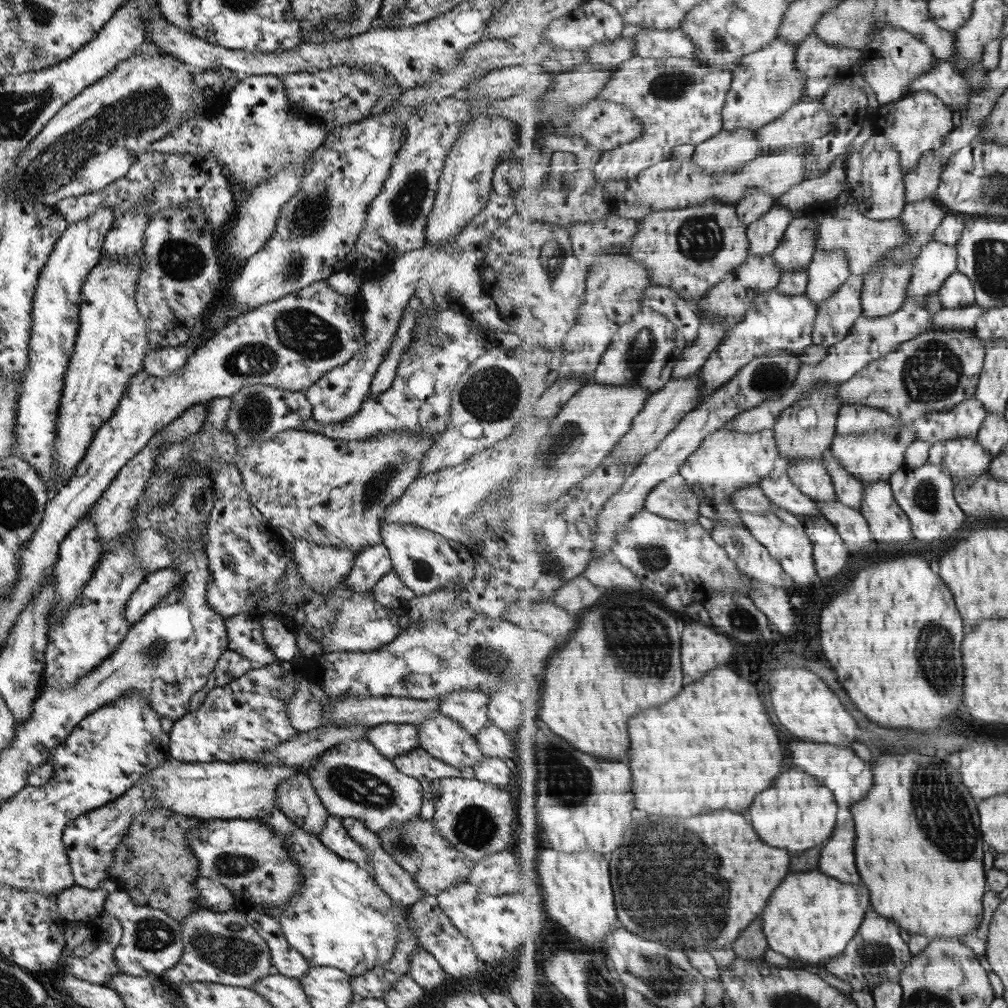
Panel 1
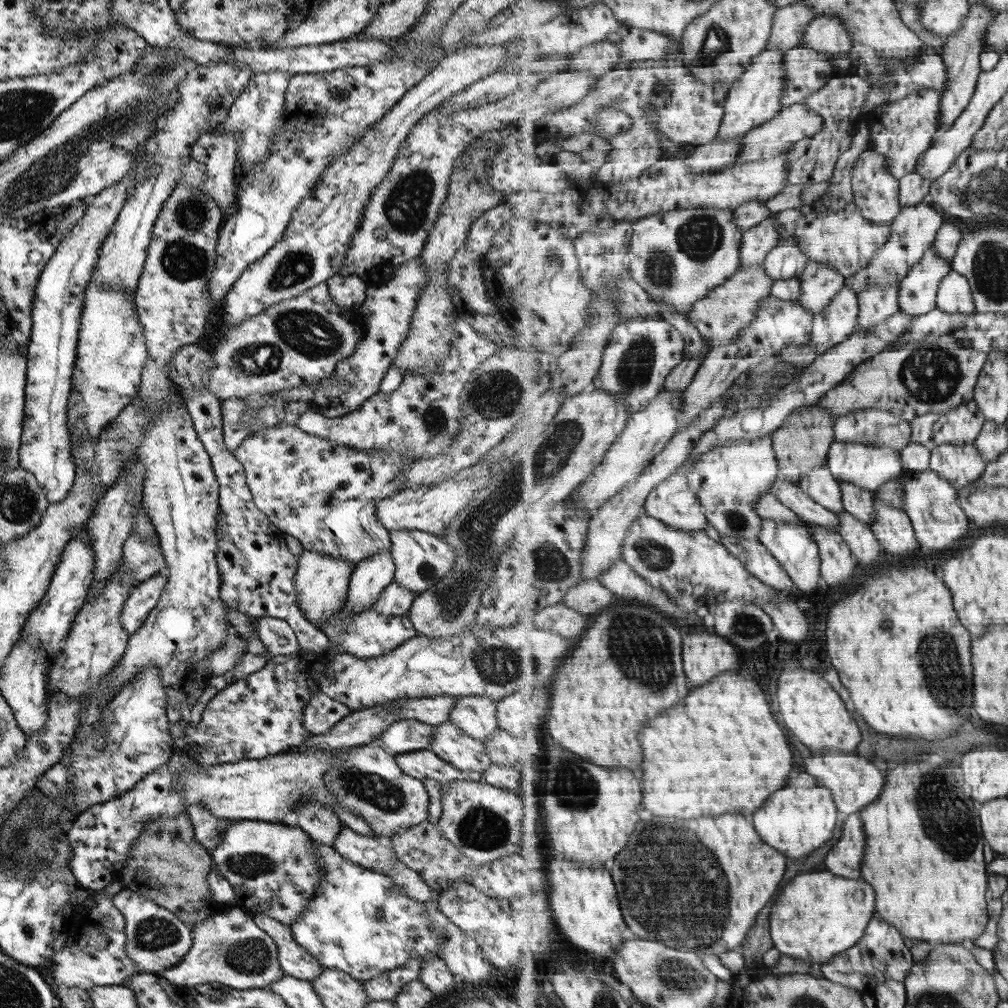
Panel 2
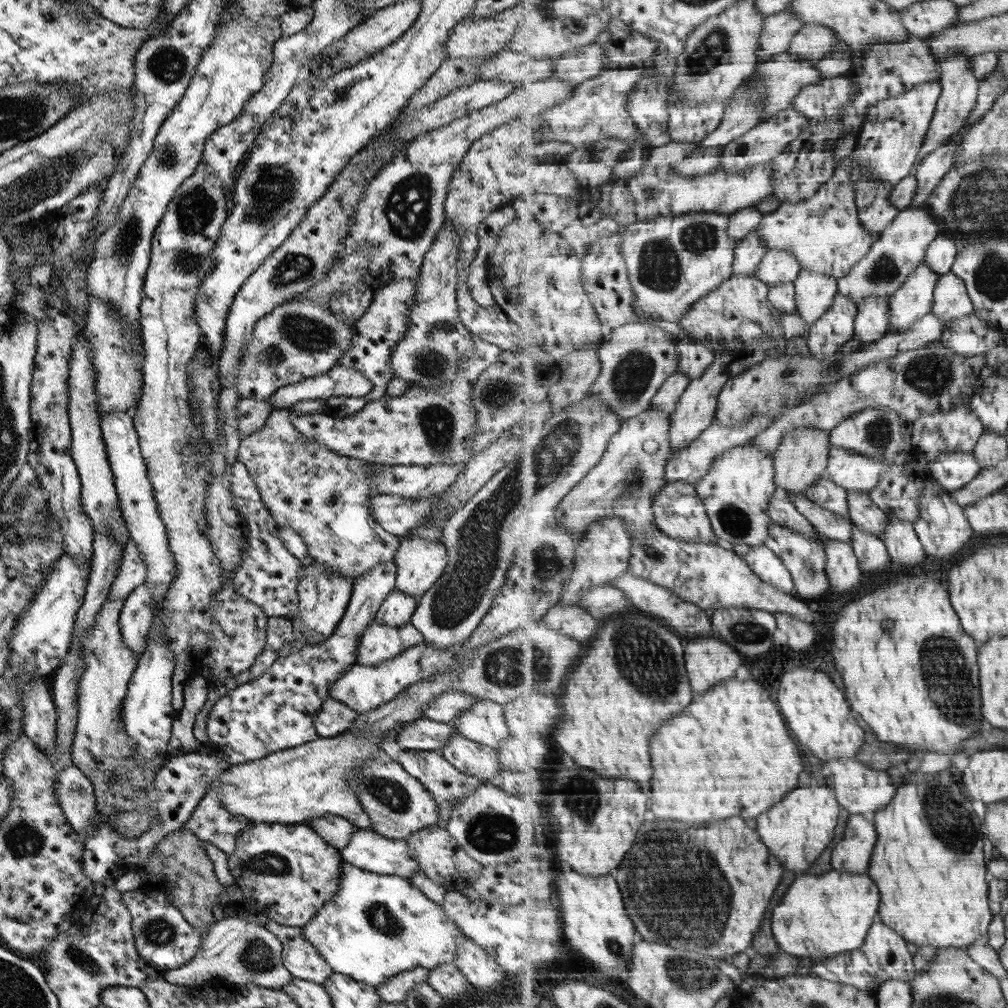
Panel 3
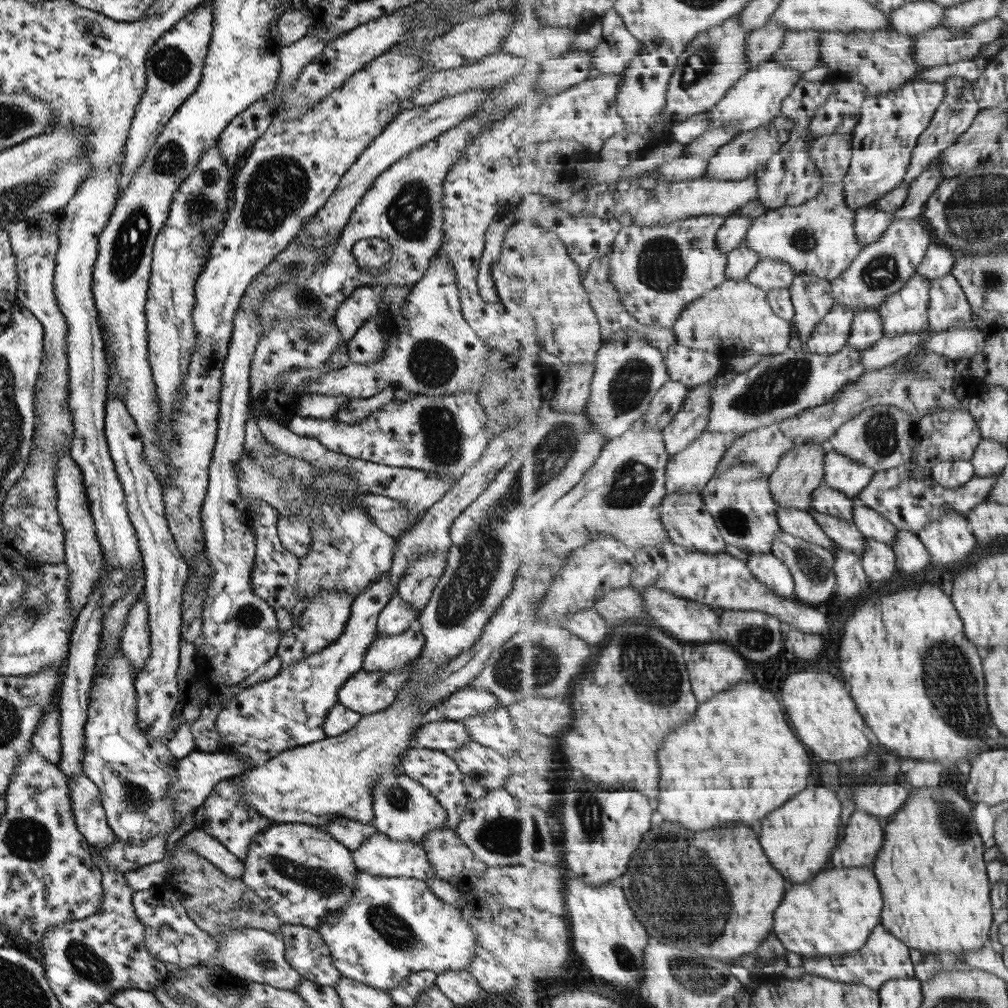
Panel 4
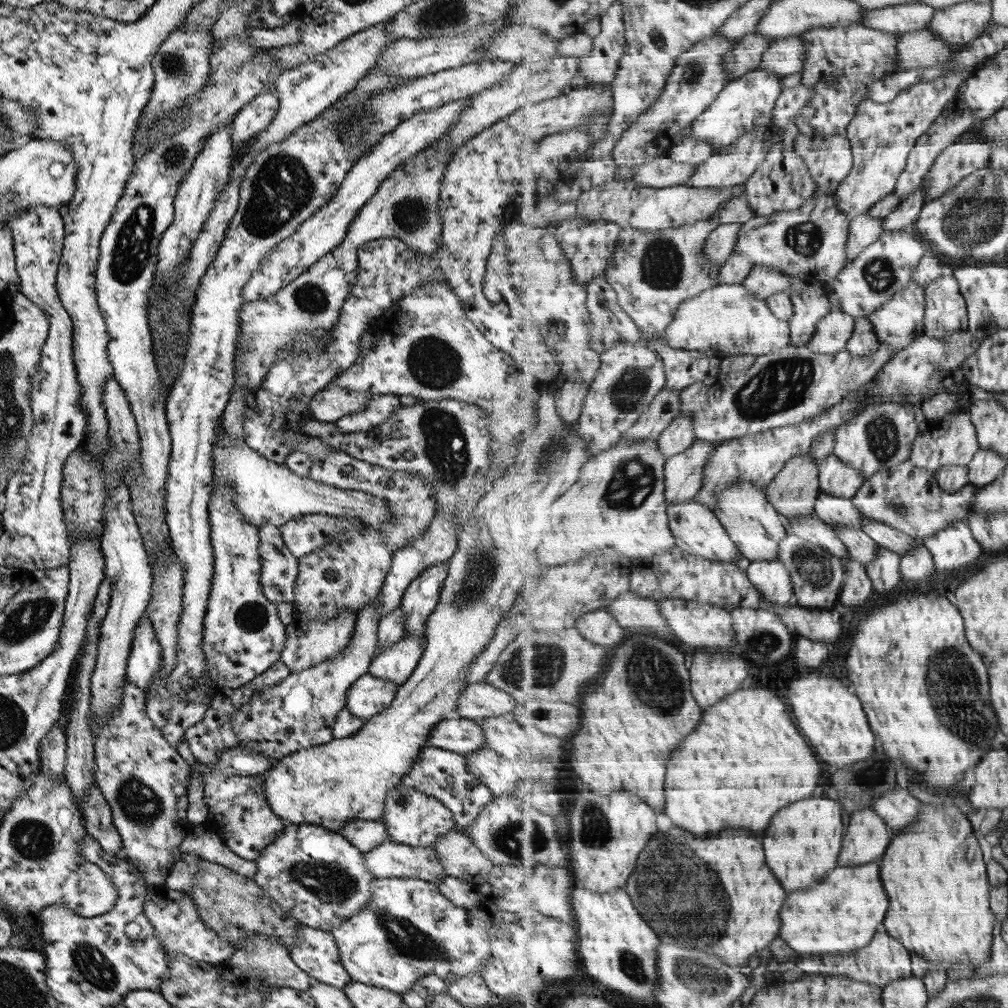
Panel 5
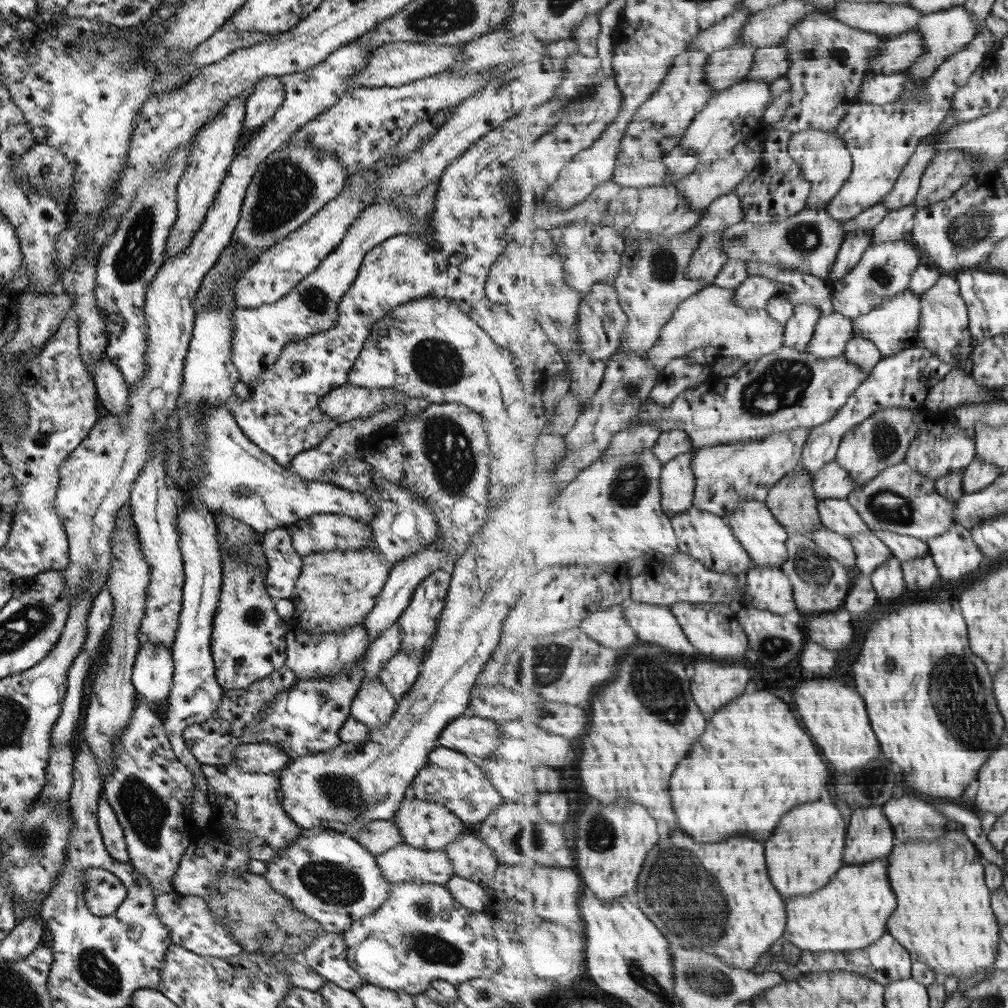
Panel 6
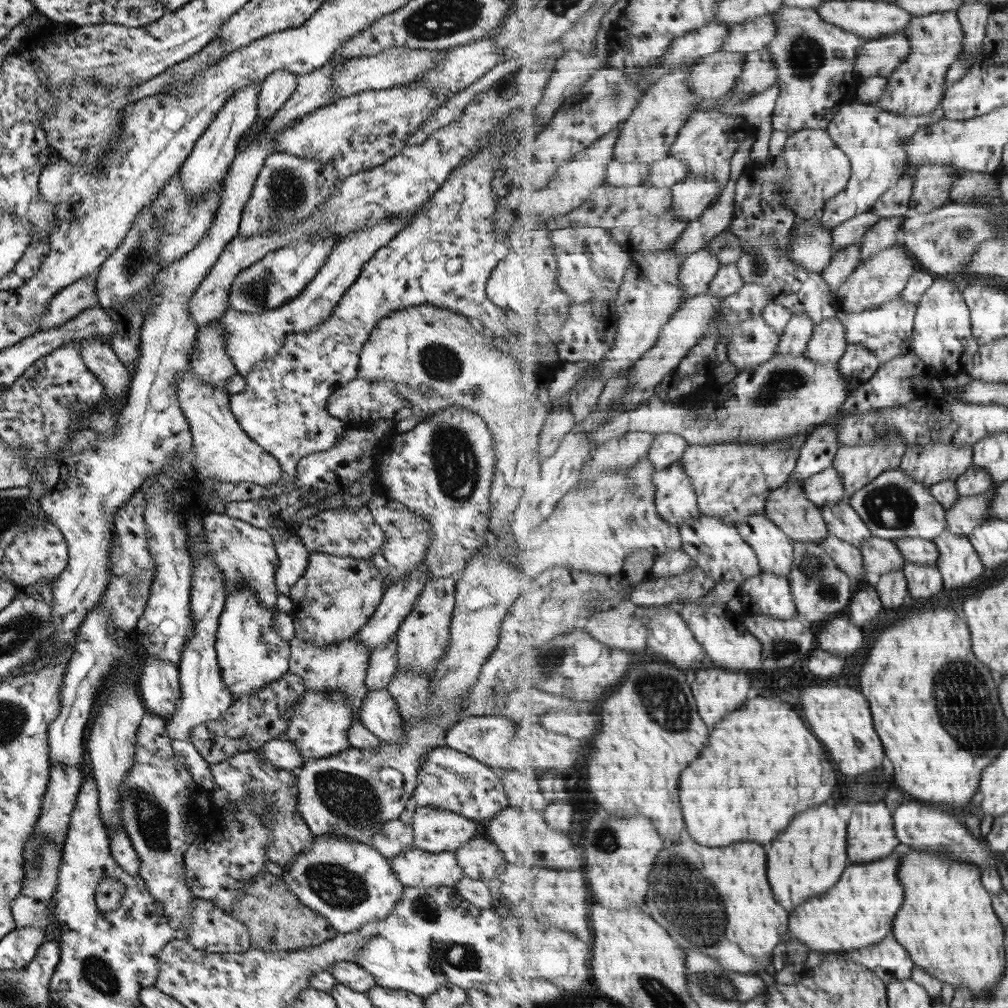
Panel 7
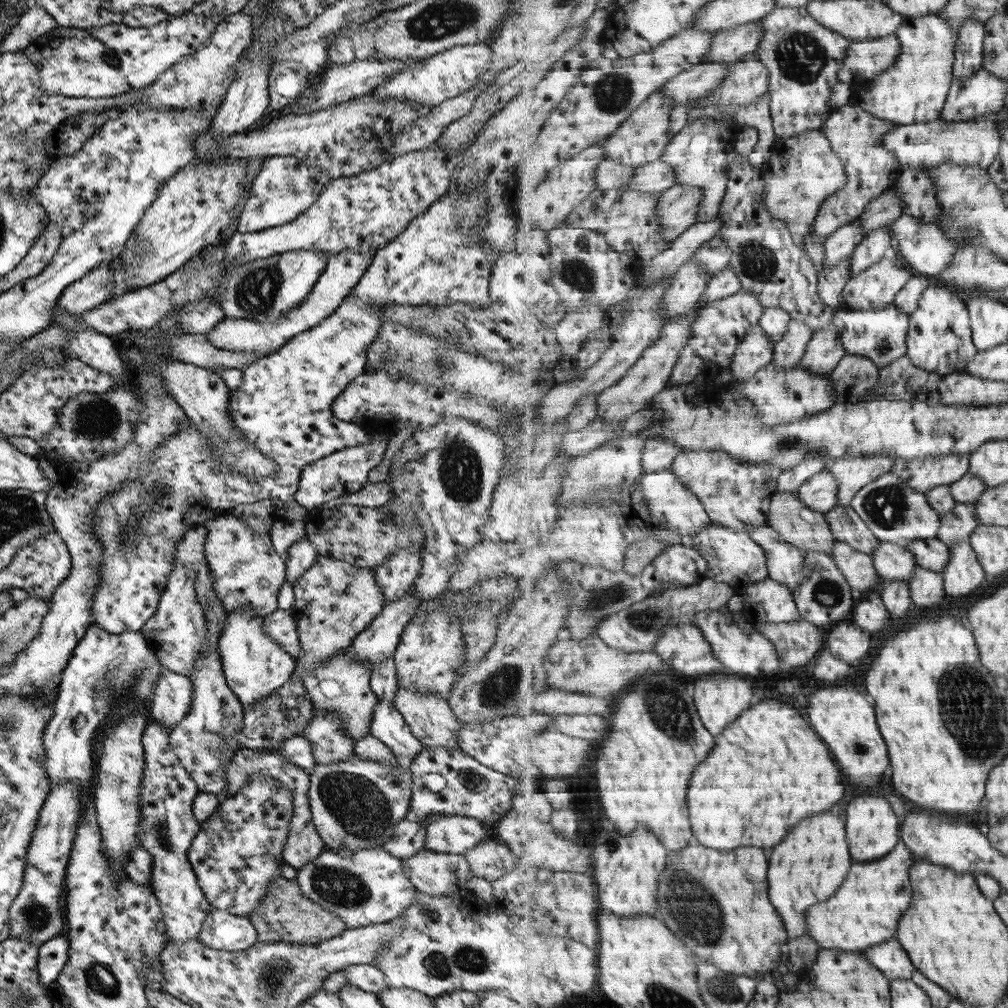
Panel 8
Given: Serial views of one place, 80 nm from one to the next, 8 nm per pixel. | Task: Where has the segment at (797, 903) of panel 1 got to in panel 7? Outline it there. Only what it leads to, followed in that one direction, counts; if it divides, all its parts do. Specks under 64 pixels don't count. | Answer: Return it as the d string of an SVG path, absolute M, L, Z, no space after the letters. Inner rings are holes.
M901 848L887 858L870 863L850 864L843 880L826 894L807 899L803 908L790 914L789 938L799 939L813 951L846 952L882 943L893 935L895 918L906 903L906 892L898 877Z

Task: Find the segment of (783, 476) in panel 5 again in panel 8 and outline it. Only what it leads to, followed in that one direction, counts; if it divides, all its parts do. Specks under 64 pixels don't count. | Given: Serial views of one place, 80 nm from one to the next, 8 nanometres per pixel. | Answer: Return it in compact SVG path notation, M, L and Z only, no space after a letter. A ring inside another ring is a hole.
M776 492L772 496L772 504L767 524L791 544L803 551L821 551L828 555L834 554L834 532L826 521L826 515L809 508L804 500L797 498L796 492Z

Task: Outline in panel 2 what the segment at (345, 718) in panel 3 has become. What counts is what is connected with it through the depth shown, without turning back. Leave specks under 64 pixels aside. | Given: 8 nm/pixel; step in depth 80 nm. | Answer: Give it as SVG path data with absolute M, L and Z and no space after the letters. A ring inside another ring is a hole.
M321 691L310 694L304 705L302 727L311 735L326 733L337 721L352 713L344 704L325 696Z

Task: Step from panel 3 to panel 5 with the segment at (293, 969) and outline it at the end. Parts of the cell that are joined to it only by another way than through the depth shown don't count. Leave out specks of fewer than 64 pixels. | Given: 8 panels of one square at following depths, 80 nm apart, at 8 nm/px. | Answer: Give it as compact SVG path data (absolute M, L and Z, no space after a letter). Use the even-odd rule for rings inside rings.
M303 925L295 934L295 944L287 950L291 962L316 982L341 990L351 982L329 932Z

